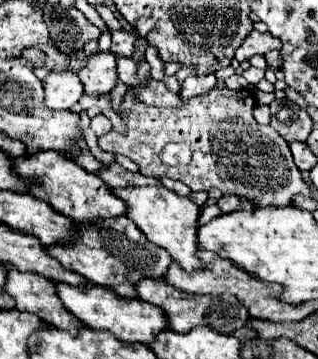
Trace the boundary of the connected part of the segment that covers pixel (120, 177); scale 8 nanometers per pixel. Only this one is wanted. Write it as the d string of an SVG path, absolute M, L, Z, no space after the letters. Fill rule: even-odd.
M111 162L109 166L101 166L95 176L107 180L109 186L119 188L119 186L155 186L161 184L157 178L147 178L139 172L127 172L123 166L119 166L117 162Z

